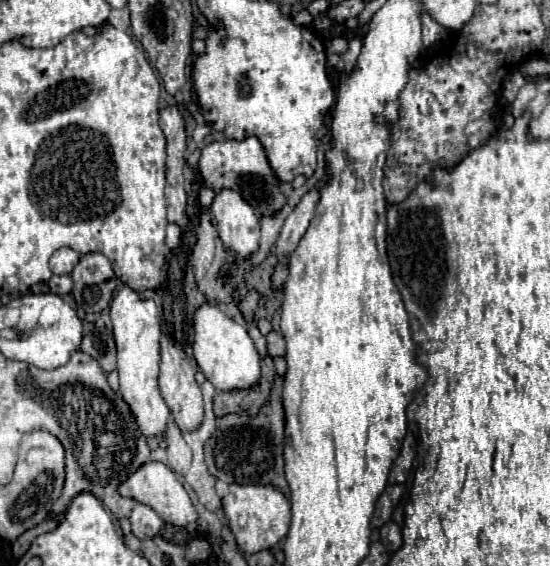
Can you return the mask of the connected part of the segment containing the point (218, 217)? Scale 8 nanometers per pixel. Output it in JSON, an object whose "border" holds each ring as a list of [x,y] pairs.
{"border":[[[224,188],[216,194],[212,206],[212,222],[220,240],[242,258],[248,258],[260,240],[260,218],[240,192]]]}

